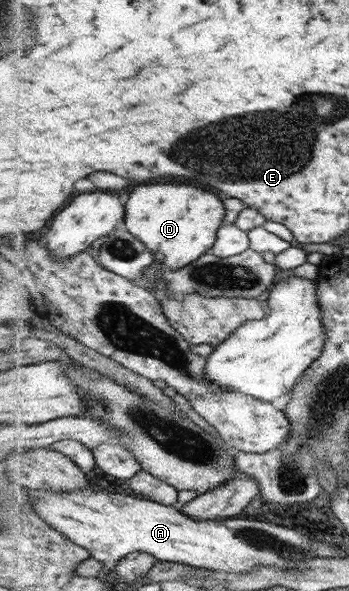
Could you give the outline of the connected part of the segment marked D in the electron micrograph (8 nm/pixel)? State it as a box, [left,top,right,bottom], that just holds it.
[126,182,228,270]

